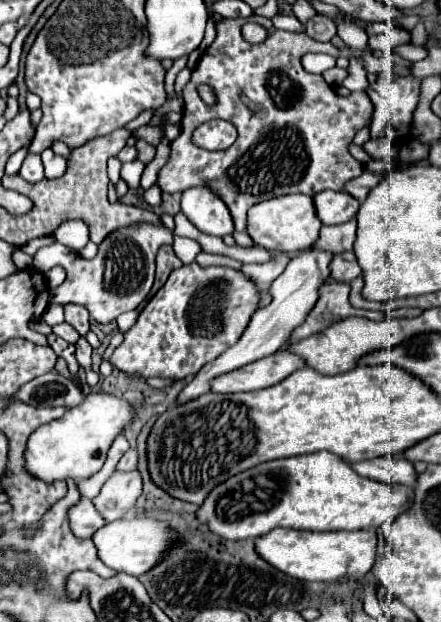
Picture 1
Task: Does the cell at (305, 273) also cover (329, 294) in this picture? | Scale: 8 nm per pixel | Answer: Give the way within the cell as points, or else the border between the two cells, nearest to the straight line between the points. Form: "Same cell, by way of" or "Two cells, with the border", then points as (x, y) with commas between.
Two cells, with the border (303, 324), (306, 316), (308, 316), (310, 310), (313, 310), (314, 304), (318, 301), (319, 289), (322, 287), (322, 284), (325, 284), (330, 279)

